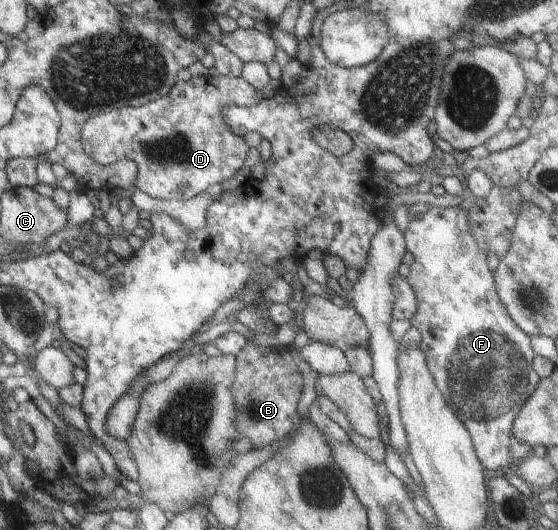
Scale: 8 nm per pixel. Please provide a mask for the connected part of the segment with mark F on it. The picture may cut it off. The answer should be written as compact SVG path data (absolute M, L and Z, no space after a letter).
M466 202L447 207L431 205L427 212L408 219L405 230L401 232L405 248L413 256L405 280L416 298L416 311L408 321L411 327L420 332L418 348L427 358L427 368L433 376L433 382L445 398L447 406L461 419L479 464L484 470L508 471L511 464L514 464L507 452L512 441L509 434L511 422L533 392L539 376L530 368L534 355L530 336L515 326L497 298L493 275L487 268L485 254L477 248L469 232L471 224L467 220L465 205Z

